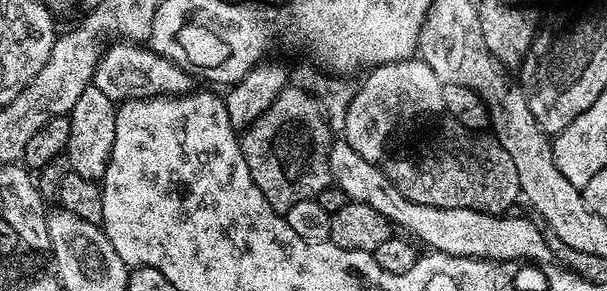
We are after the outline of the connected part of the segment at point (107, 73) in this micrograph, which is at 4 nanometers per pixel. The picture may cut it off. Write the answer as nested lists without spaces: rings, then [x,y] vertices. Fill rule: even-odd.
[[[133,42],[112,44],[114,45],[106,53],[104,51],[98,57],[91,82],[114,103],[122,104],[126,100],[177,98],[192,91],[195,84],[194,77],[171,61],[163,59],[151,48]]]

